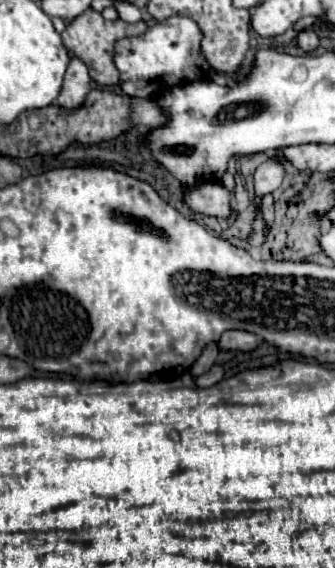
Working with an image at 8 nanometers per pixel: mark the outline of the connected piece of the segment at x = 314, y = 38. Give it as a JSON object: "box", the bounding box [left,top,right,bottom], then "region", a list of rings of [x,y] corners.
{"box":[296,29,318,53],"region":[[[302,29],[302,31],[298,33],[296,41],[298,41],[298,45],[300,45],[306,53],[310,53],[310,51],[314,51],[314,49],[318,47],[318,35],[316,35],[312,29]]]}

